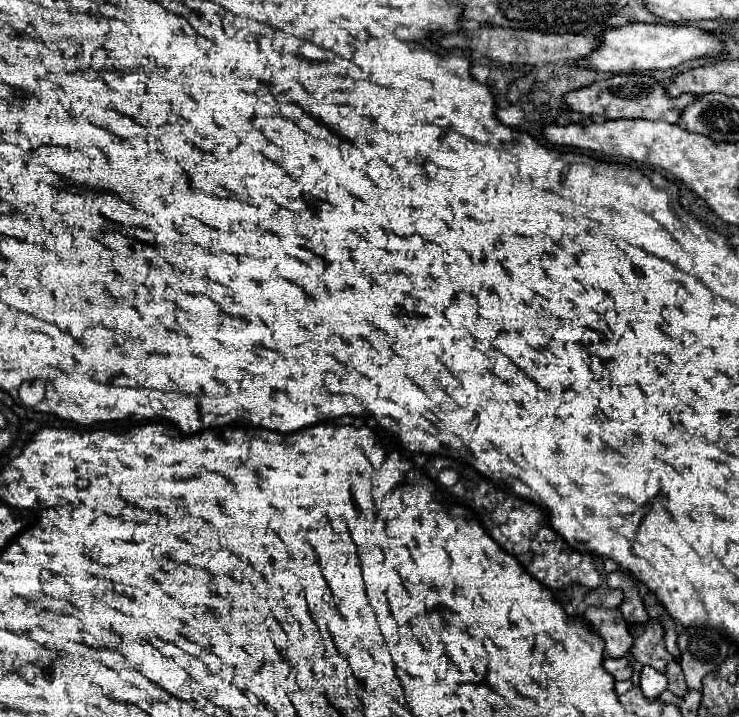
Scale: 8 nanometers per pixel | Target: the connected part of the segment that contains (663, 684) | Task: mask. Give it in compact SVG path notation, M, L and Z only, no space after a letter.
M643 666L639 686L647 698L657 698L667 688L667 676L657 672L653 666Z

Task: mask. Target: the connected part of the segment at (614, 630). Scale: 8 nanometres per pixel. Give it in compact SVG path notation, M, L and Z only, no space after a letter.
M589 606L585 610L585 618L591 624L591 628L605 640L605 652L611 658L623 658L631 644L633 636L627 628L627 622L621 616L619 608L607 610L607 608L595 608Z

